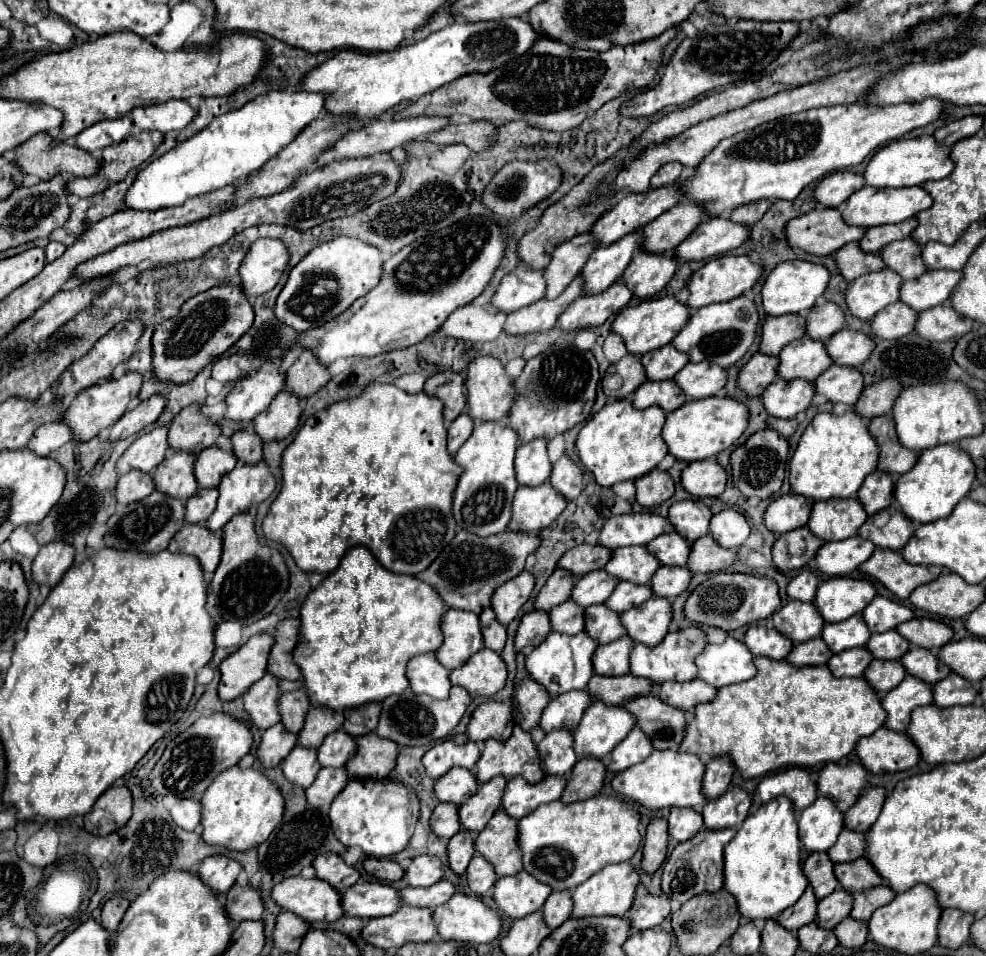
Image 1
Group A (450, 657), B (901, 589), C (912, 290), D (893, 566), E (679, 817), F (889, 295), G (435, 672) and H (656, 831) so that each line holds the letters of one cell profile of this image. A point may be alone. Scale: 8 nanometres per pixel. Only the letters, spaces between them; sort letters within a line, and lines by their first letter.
A
B D
C
E
F
G
H

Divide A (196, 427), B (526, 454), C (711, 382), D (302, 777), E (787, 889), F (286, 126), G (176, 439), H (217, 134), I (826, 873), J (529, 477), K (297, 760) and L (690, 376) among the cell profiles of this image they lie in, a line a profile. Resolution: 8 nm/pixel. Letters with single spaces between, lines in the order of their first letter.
A G
B J
C L
D K
E
F H
I

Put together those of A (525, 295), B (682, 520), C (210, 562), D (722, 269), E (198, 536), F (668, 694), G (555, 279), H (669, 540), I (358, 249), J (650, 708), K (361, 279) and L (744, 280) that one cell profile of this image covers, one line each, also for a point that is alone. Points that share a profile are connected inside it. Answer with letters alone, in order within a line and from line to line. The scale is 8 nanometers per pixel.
A
B
C E
D L
F
G
H
I K
J

